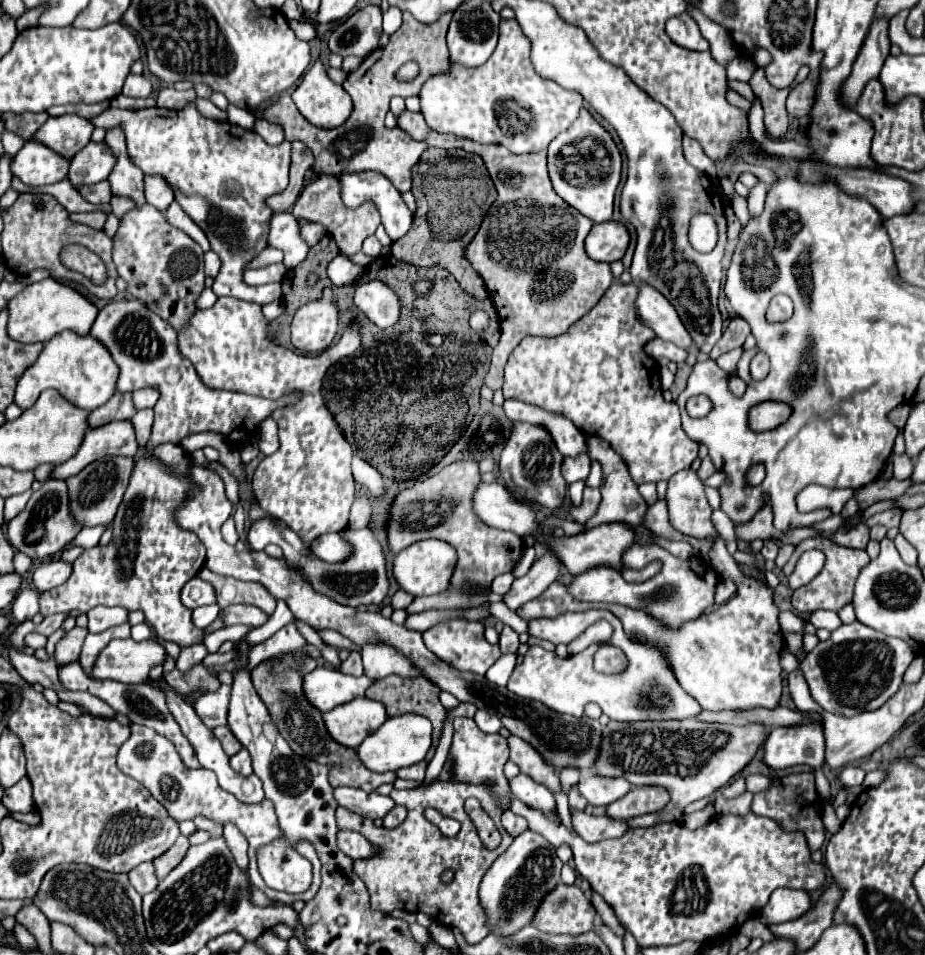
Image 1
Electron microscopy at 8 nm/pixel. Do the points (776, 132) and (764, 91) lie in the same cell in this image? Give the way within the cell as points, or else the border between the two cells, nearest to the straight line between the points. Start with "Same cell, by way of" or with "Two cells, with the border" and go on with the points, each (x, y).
Same cell, by way of (782, 119)

